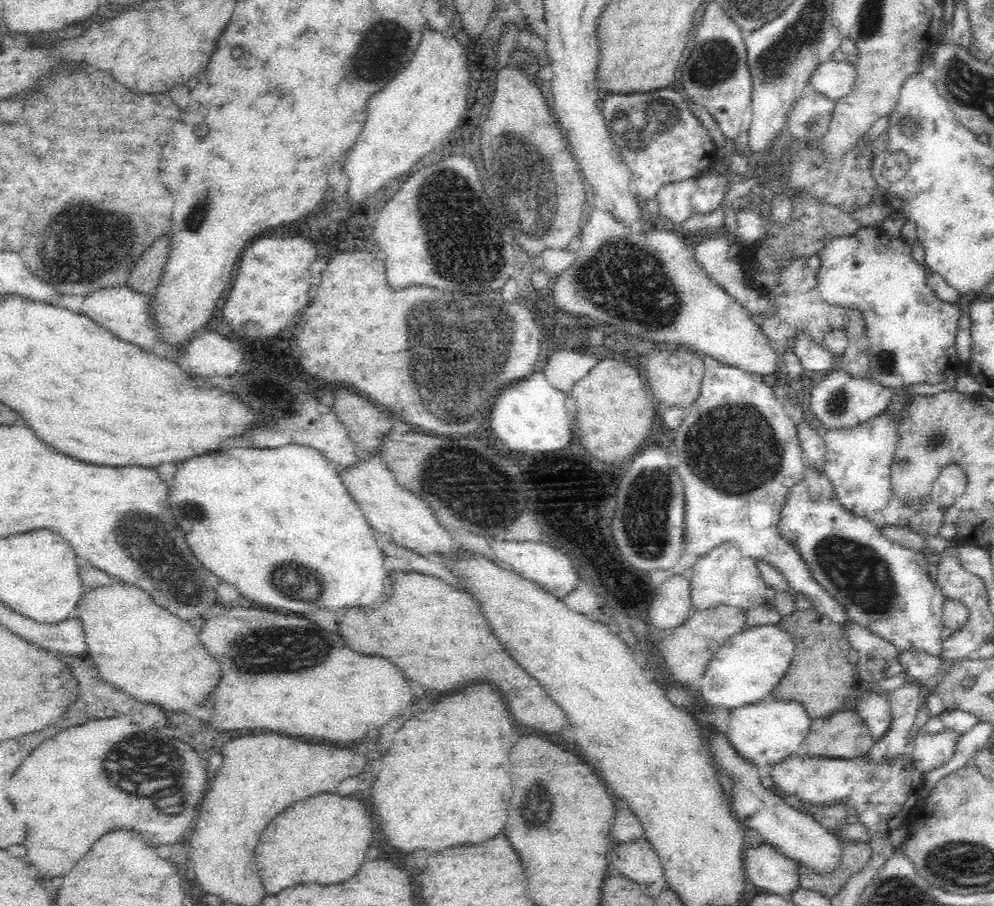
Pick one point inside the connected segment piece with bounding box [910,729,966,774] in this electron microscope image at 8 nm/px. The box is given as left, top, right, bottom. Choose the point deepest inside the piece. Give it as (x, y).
(932, 751)

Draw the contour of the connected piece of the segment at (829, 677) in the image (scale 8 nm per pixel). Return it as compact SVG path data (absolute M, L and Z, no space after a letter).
M814 608L795 610L783 618L781 625L791 636L795 649L788 670L769 696L802 700L813 720L830 715L857 689L856 668L848 661L851 641L833 620Z

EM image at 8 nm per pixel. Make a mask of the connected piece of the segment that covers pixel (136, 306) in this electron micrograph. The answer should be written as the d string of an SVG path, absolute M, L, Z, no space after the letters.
M105 285L94 288L92 292L86 292L82 298L84 298L84 302L80 307L85 316L95 320L116 338L141 347L157 342L156 335L153 334L152 327L148 324L144 310L149 300L147 294L137 293L128 285Z

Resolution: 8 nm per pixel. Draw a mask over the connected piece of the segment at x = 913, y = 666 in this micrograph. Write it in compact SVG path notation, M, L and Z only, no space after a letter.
M904 650L901 651L901 659L908 665L906 680L914 680L928 686L930 680L934 685L945 674L948 668L940 668L940 659L929 653L929 650Z

